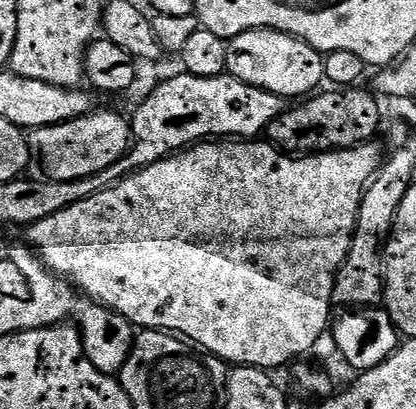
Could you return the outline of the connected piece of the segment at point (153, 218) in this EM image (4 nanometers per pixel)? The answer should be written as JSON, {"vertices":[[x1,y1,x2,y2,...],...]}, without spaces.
{"vertices":[[230,139,228,142,198,142,174,155,166,156,164,160,155,162,146,168,139,168,136,172,124,177,116,186,106,188,104,192,97,192,93,196,88,196,86,200,81,200,77,204,73,204,70,208,65,208,59,214,55,214,51,218,43,218,38,224,32,225,28,229,28,243,32,245,38,256,41,257,42,264,49,269,55,276,60,276,62,280,73,285,74,289,82,297,88,298,96,303,102,304,105,308,110,308,112,312,118,312,122,318,128,320,137,330,160,330,170,334,176,334,178,337,184,338,188,343,196,346,198,349,204,350,210,356,218,356,220,360,224,360,229,366,244,366,247,368,263,368,266,370,274,370,273,368,281,368,292,365,298,358,305,358,309,351,316,346,321,340,321,335,326,335,327,329,331,324,331,316,329,320,329,308,334,307,333,303,333,287,335,286,335,278,341,264,347,258,349,247,353,241,353,231,357,225,357,215,359,214,359,206,361,198,368,188,370,180,376,176,383,163,383,152,381,156,381,148,377,142,366,142,364,144,356,144,353,148,334,148,332,152,315,152,312,154,290,154,268,142,262,142,260,139,238,140]]}

